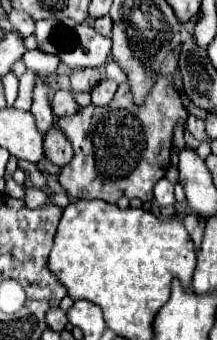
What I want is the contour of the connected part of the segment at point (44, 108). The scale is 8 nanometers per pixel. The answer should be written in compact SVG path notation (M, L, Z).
M38 79L34 85L30 113L34 115L36 125L42 135L54 125L54 117L52 117L52 109L50 109L50 85L44 83L44 79Z

